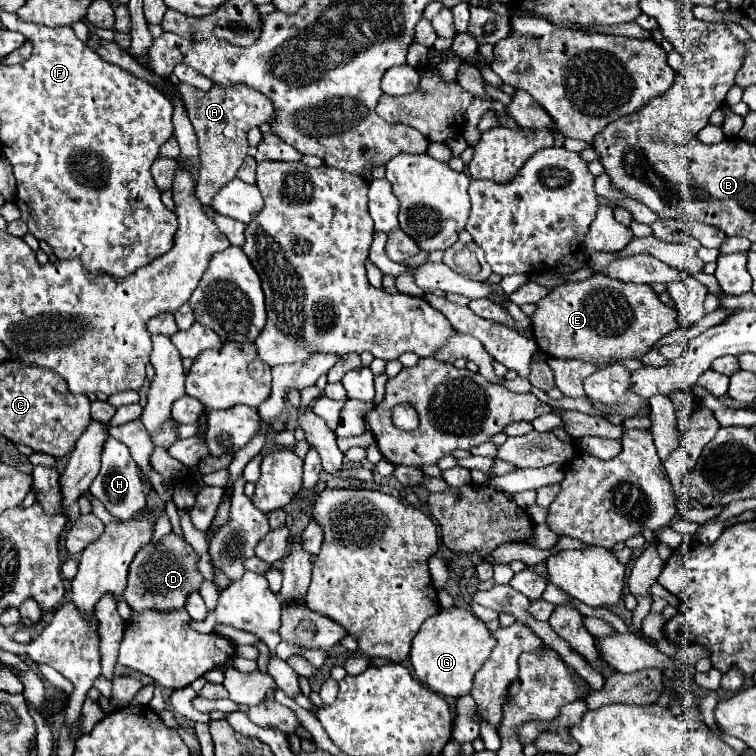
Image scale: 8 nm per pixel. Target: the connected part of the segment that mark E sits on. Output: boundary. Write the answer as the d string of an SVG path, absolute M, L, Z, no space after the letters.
M593 274L583 282L565 282L537 302L531 314L533 338L539 350L561 360L585 360L605 368L615 360L643 358L657 340L679 328L675 308L665 306L649 284L613 280Z

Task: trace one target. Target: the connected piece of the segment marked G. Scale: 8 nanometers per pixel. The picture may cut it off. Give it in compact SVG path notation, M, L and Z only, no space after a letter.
M439 608L439 614L427 618L411 644L411 664L415 668L415 676L431 690L441 696L459 698L469 694L473 688L473 678L485 660L491 656L497 640L491 630L481 622L475 614L465 608Z

